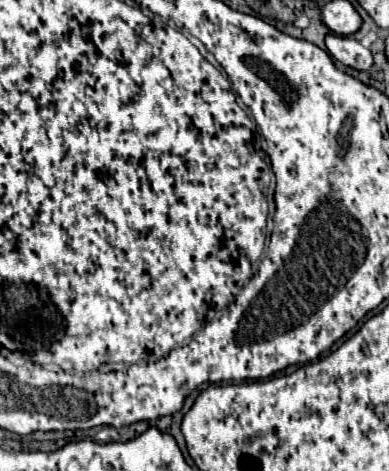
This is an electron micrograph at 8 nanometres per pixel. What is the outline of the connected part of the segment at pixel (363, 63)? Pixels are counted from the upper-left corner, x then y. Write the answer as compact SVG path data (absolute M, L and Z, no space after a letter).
M329 34L325 38L325 44L327 44L327 52L343 66L349 66L353 70L369 70L373 66L373 56L369 48L365 48L361 42L349 36Z

